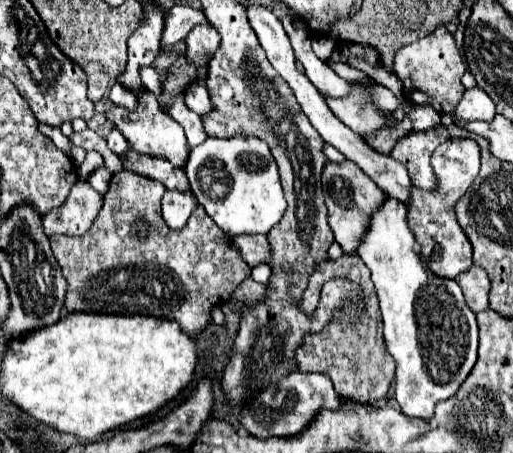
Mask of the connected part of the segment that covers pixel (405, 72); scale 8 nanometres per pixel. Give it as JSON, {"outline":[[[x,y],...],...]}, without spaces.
{"outline":[[[437,26],[437,30],[409,46],[397,50],[393,60],[393,74],[403,82],[405,100],[413,104],[429,104],[439,114],[451,114],[461,100],[465,87],[461,84],[461,76],[467,70],[453,36],[445,26]]]}

